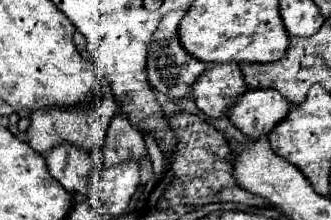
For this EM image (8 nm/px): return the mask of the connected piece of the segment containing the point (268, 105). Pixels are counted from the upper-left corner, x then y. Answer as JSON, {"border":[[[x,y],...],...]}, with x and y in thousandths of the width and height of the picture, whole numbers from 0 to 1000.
{"border":[[[819,400],[746,409],[692,491],[692,545],[746,618],[770,627],[813,609],[813,591],[861,536],[873,464]]]}

